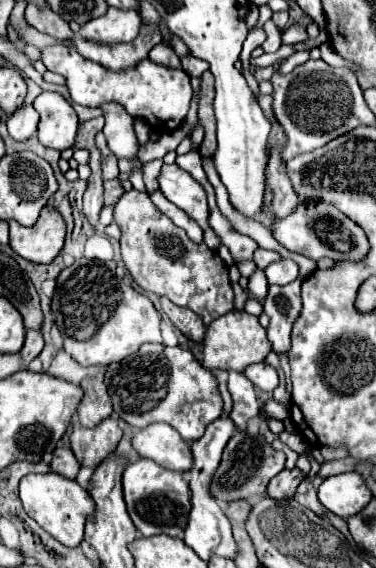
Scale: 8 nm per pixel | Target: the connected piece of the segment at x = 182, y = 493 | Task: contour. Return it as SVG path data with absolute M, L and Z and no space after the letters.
M139 458L131 462L123 472L123 494L127 502L127 512L135 528L143 536L167 534L173 538L181 538L181 532L185 530L191 512L191 492L183 472L167 470L149 458Z

